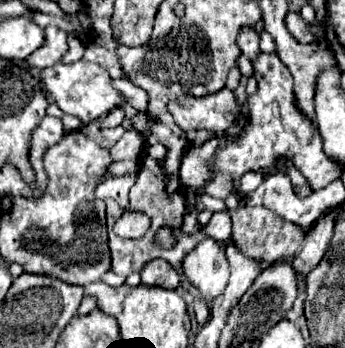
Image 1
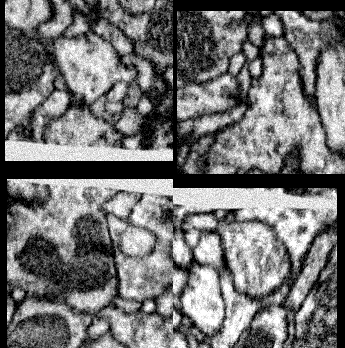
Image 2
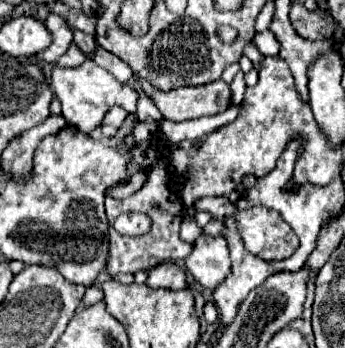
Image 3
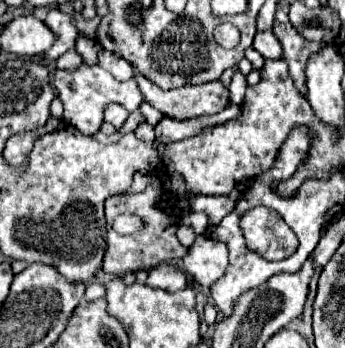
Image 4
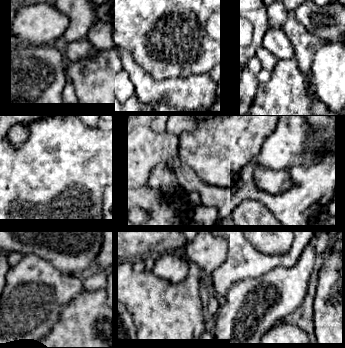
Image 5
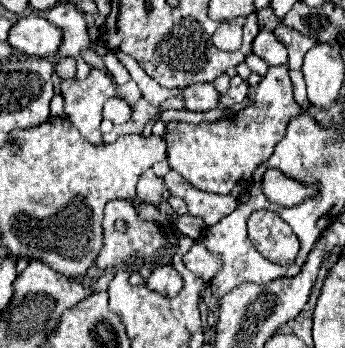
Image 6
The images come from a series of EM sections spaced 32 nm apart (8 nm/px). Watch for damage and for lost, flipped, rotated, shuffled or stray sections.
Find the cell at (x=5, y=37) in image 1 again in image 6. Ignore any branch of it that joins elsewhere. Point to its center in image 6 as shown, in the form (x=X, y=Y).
(x=35, y=37)

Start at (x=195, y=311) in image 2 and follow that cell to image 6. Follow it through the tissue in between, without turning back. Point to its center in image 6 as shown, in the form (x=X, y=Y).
(x=205, y=264)

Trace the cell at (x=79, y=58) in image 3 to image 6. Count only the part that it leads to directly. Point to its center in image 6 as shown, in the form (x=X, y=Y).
(x=66, y=68)

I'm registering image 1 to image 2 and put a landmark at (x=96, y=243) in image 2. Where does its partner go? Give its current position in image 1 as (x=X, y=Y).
(x=90, y=225)

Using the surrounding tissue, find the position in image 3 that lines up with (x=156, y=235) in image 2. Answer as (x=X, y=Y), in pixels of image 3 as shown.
(x=156, y=219)

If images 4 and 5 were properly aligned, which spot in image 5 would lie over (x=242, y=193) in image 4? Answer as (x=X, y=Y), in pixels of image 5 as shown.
(x=230, y=186)

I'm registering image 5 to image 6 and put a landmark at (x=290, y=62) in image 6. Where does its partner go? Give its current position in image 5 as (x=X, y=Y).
(x=299, y=59)

